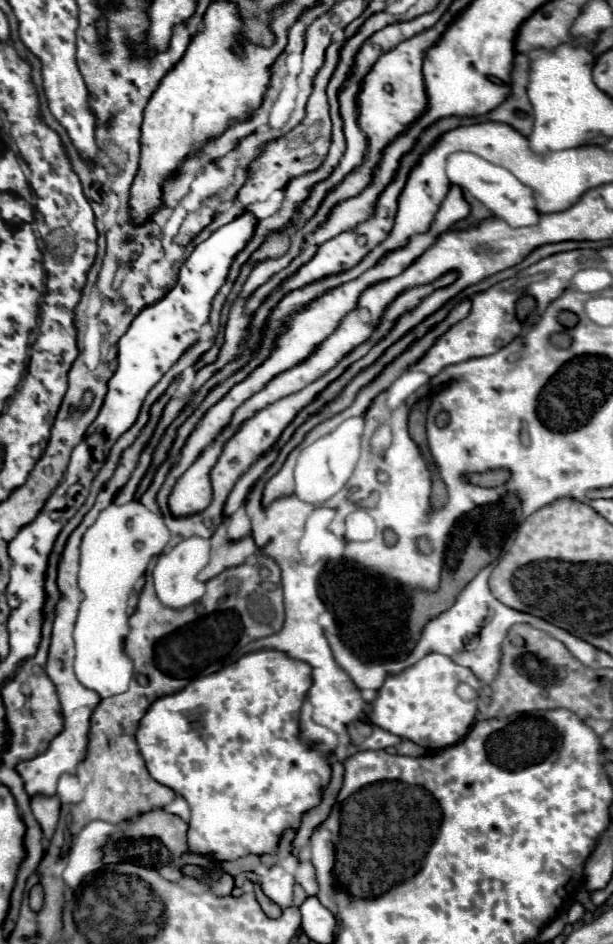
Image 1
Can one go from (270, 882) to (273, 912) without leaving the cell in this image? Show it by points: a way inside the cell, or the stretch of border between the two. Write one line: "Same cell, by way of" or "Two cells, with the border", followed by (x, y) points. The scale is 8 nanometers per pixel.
Two cells, with the border (258, 883), (260, 884), (260, 887), (263, 889), (263, 892), (271, 900), (273, 900), (273, 902), (276, 902), (283, 909)

